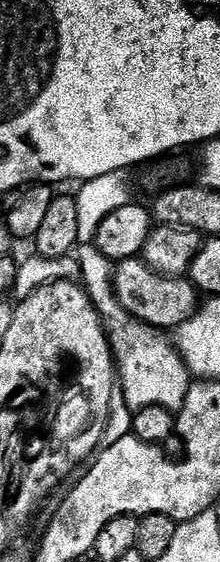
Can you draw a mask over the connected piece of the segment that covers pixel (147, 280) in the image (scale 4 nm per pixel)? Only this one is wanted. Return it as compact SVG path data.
M140 259L121 261L112 274L116 302L136 321L161 331L175 330L197 310L198 290L195 285L175 276L164 276L147 268Z

